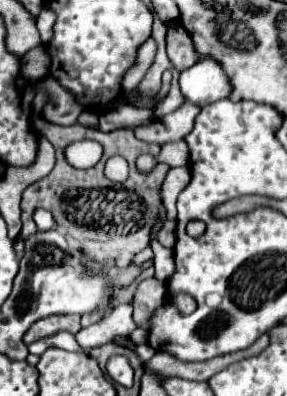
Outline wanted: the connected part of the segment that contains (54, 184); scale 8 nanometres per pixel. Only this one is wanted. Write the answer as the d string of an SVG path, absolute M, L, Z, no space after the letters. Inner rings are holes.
M114 130L108 134L102 134L102 146L104 154L98 162L98 166L90 168L88 172L78 172L72 164L68 164L64 150L56 148L56 166L50 172L50 176L38 180L30 188L26 188L22 198L22 240L28 240L36 232L36 222L32 220L36 208L46 208L54 214L60 226L68 230L74 238L78 238L84 244L84 252L94 258L96 262L104 262L108 258L120 258L126 256L128 260L144 250L150 244L150 234L156 224L156 220L162 222L162 228L158 230L158 240L162 246L172 248L176 240L176 222L168 220L166 208L162 204L160 188L166 180L166 174L170 170L168 164L158 164L150 174L136 172L134 160L140 154L158 154L160 146L146 144L134 138L132 130ZM106 152L110 156L118 154L124 156L130 164L130 176L124 184L112 182L104 176L104 164L106 164Z

